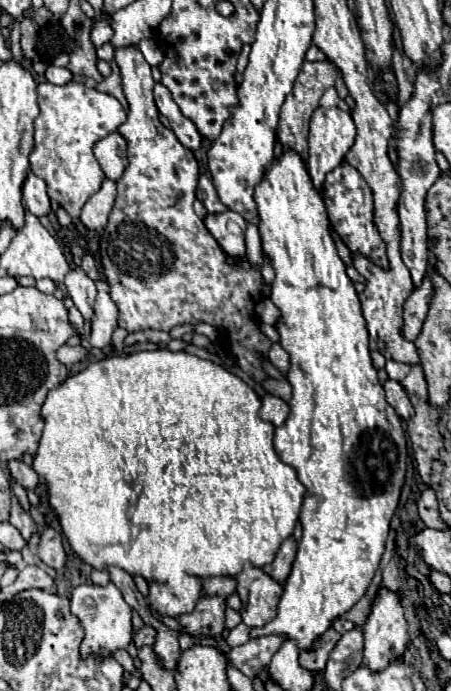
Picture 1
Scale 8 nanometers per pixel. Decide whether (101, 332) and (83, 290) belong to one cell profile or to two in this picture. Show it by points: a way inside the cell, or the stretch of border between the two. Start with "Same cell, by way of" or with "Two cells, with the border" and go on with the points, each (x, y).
Two cells, with the border (87, 338), (89, 336), (90, 331), (90, 318), (93, 316), (93, 305), (96, 299), (97, 288)

